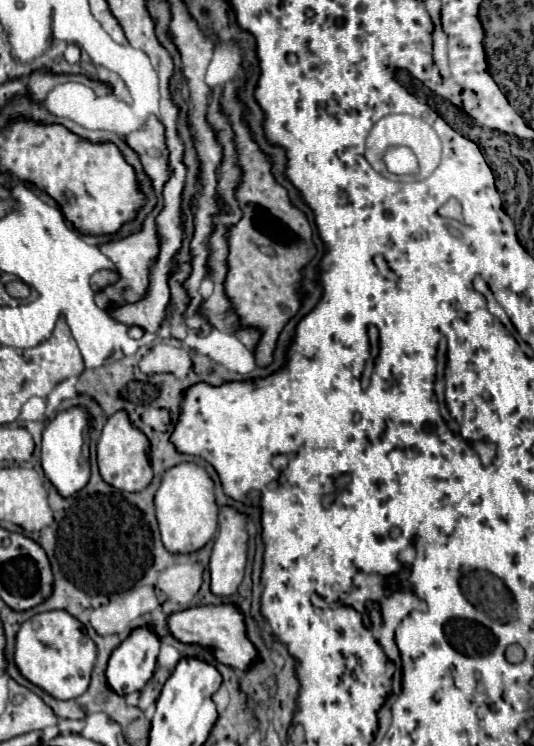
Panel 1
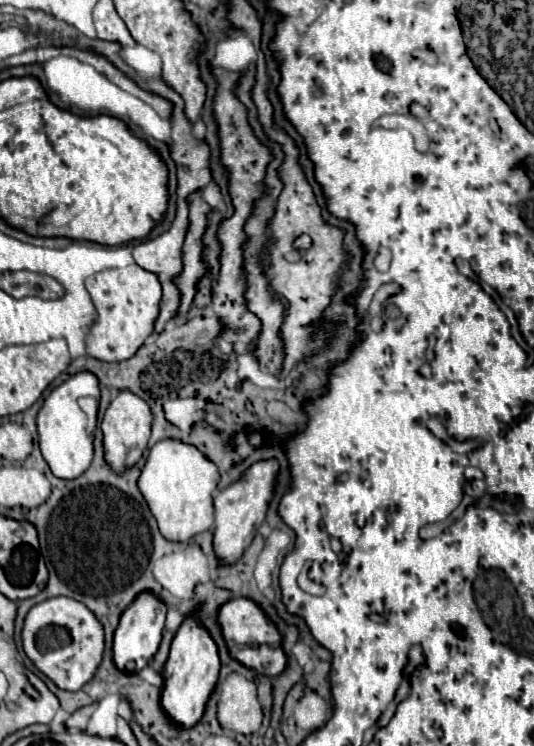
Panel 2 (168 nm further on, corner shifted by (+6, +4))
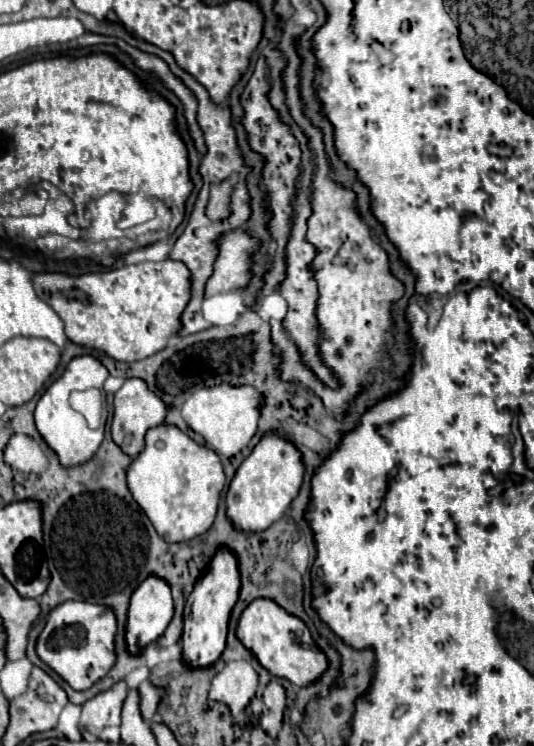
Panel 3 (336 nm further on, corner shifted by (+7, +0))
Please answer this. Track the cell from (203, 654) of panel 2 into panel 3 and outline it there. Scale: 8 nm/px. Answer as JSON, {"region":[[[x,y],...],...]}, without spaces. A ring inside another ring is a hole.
{"region":[[[219,548],[213,562],[209,564],[209,570],[199,578],[199,582],[195,584],[195,588],[189,594],[187,604],[185,604],[181,658],[189,668],[209,668],[219,660],[219,656],[225,648],[229,612],[231,612],[233,604],[237,602],[237,592],[239,592],[237,558],[233,556],[233,552],[225,552],[225,548]]]}

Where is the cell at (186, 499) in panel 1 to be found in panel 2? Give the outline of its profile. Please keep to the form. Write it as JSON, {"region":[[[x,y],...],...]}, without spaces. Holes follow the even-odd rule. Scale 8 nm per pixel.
{"region":[[[166,438],[150,448],[146,464],[138,478],[138,488],[148,502],[152,516],[166,540],[186,542],[192,536],[214,526],[212,492],[220,480],[218,466],[208,460],[196,446],[182,440]]]}

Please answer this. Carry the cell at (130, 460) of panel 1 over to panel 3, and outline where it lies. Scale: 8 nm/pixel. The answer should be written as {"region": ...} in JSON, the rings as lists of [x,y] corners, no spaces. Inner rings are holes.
{"region":[[[129,378],[119,388],[119,392],[115,392],[111,438],[127,456],[135,458],[145,448],[147,430],[161,426],[163,420],[165,420],[165,404],[161,404],[161,400],[157,400],[157,396],[153,396],[153,392],[149,392],[149,388],[145,388],[143,380]]]}

